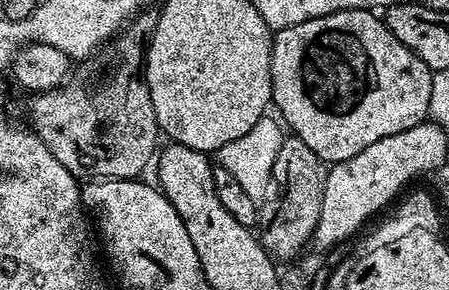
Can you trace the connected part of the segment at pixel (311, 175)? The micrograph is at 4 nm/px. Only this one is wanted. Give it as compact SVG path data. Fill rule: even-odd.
M294 134L284 139L281 150L274 153L273 160L276 165L283 164L283 176L287 181L283 184L283 197L279 200L275 217L261 232L261 243L276 261L287 262L304 251L303 243L312 239L315 227L319 225L328 165Z

